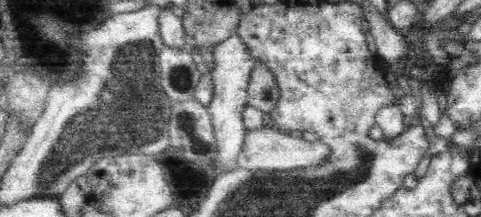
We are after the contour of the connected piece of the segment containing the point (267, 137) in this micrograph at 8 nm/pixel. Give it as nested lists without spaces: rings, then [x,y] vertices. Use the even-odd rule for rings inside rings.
[[[265,120],[257,128],[247,128],[243,136],[243,146],[238,154],[239,167],[247,171],[275,171],[301,168],[307,164],[317,162],[325,154],[325,145],[318,141],[306,141],[302,138],[295,138],[275,127],[271,127]]]

